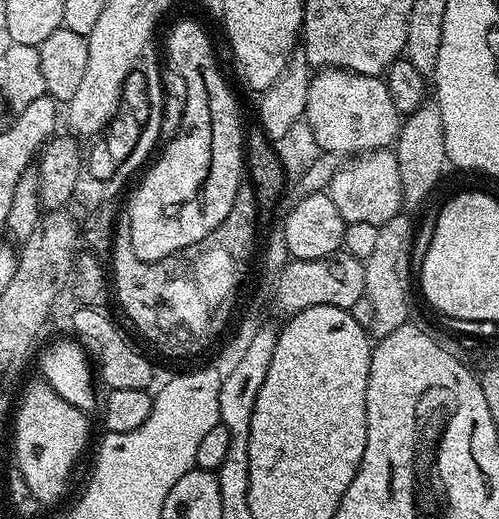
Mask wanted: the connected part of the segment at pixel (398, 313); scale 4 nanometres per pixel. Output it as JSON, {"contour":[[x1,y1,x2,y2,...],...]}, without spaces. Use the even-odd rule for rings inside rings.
{"contour":[[401,214,390,218,390,222,381,224,378,227,378,238,374,245,374,254,363,261,364,265,364,295,368,297,370,306,374,306,374,322,370,332,373,337,379,338,386,334,394,334,403,324,409,323,410,316,408,311,411,310,412,304,408,299,414,292,414,260,412,264,412,243,416,240,416,228,412,225,412,220,407,214]]}

